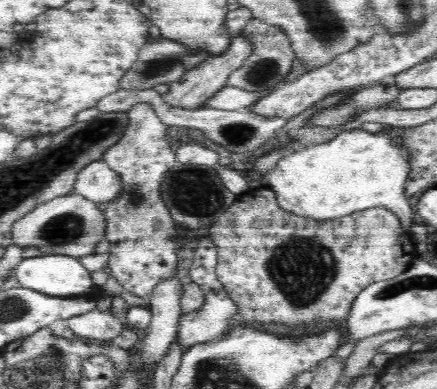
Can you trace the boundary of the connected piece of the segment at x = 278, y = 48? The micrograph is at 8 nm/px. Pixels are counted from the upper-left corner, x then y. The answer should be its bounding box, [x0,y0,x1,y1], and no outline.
[228,18,296,93]

